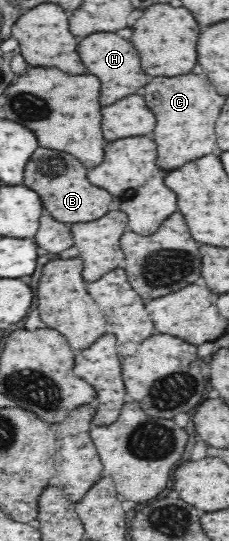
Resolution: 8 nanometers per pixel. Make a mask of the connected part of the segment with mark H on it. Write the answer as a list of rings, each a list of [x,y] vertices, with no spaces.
[[[97,32],[93,36],[83,38],[79,42],[79,56],[81,62],[87,66],[89,74],[99,76],[101,80],[101,106],[109,106],[129,94],[135,94],[141,86],[147,84],[137,50],[131,46],[129,40],[119,38],[113,32]]]

